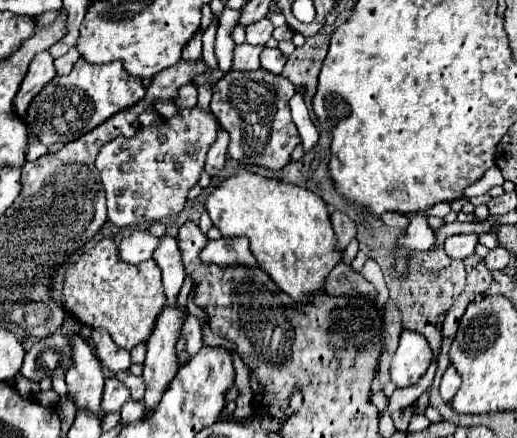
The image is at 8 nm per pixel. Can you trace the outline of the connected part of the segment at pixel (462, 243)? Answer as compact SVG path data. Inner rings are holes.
M454 234L454 236L448 236L446 242L444 242L444 252L450 256L450 258L456 258L456 260L464 260L468 256L474 254L474 248L478 244L478 234Z

